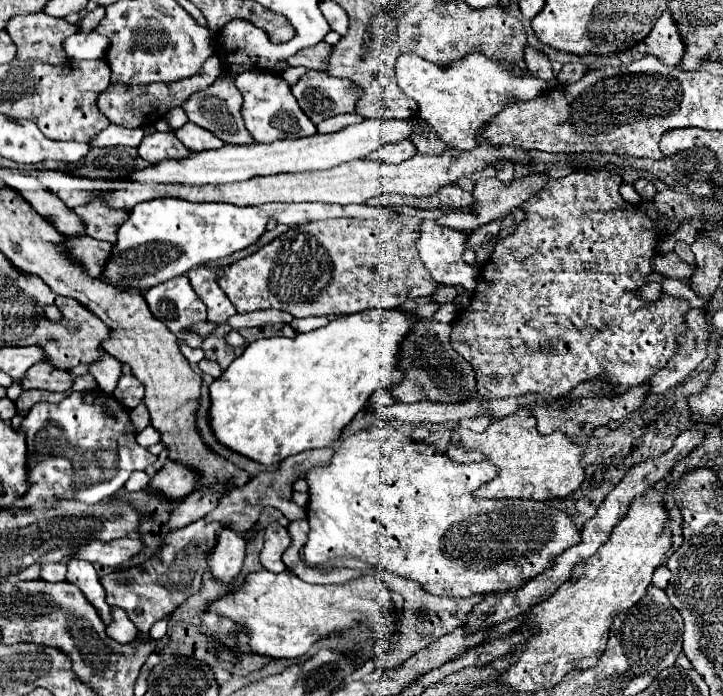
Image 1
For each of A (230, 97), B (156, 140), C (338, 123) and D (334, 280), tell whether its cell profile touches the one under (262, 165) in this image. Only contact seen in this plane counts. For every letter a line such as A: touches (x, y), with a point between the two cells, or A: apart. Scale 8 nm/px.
A: touches (239, 144)
B: touches (170, 158)
C: touches (341, 129)
D: apart

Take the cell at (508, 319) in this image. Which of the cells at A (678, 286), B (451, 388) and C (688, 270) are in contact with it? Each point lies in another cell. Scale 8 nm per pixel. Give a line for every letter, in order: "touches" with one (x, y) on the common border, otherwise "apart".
A: touches (678, 297)
B: touches (464, 359)
C: touches (653, 261)

